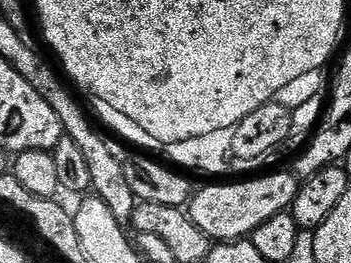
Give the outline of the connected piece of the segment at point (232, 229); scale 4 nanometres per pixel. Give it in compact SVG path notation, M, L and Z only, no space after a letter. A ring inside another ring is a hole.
M294 171L275 172L272 176L259 176L256 180L243 180L240 184L211 182L208 188L194 193L189 205L191 221L215 242L234 242L250 237L261 222L269 222L273 214L290 209L293 198L297 198L301 180Z

